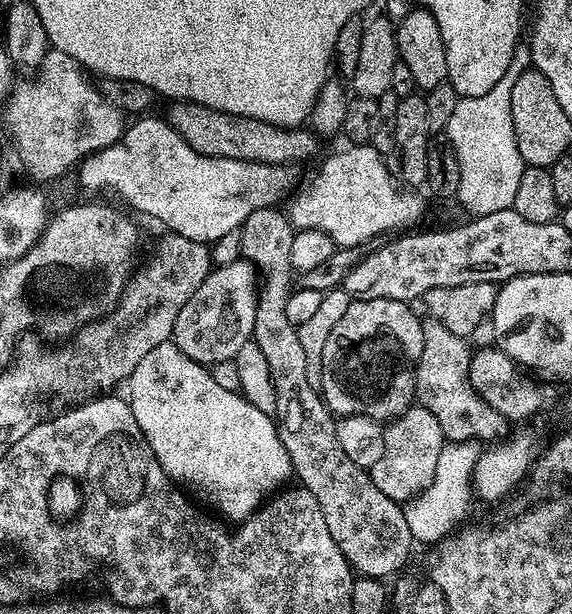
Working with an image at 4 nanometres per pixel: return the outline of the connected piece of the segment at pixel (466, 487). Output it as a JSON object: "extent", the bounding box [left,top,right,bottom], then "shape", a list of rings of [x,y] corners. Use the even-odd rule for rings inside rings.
{"extent":[404,440,480,545],"shape":[[[460,440],[445,445],[440,454],[440,462],[436,462],[434,481],[430,483],[419,496],[414,497],[405,505],[404,511],[408,518],[410,537],[419,545],[434,544],[437,540],[445,541],[451,535],[450,531],[470,512],[470,496],[472,500],[472,485],[474,482],[474,467],[480,455],[480,444],[476,440]]]}

